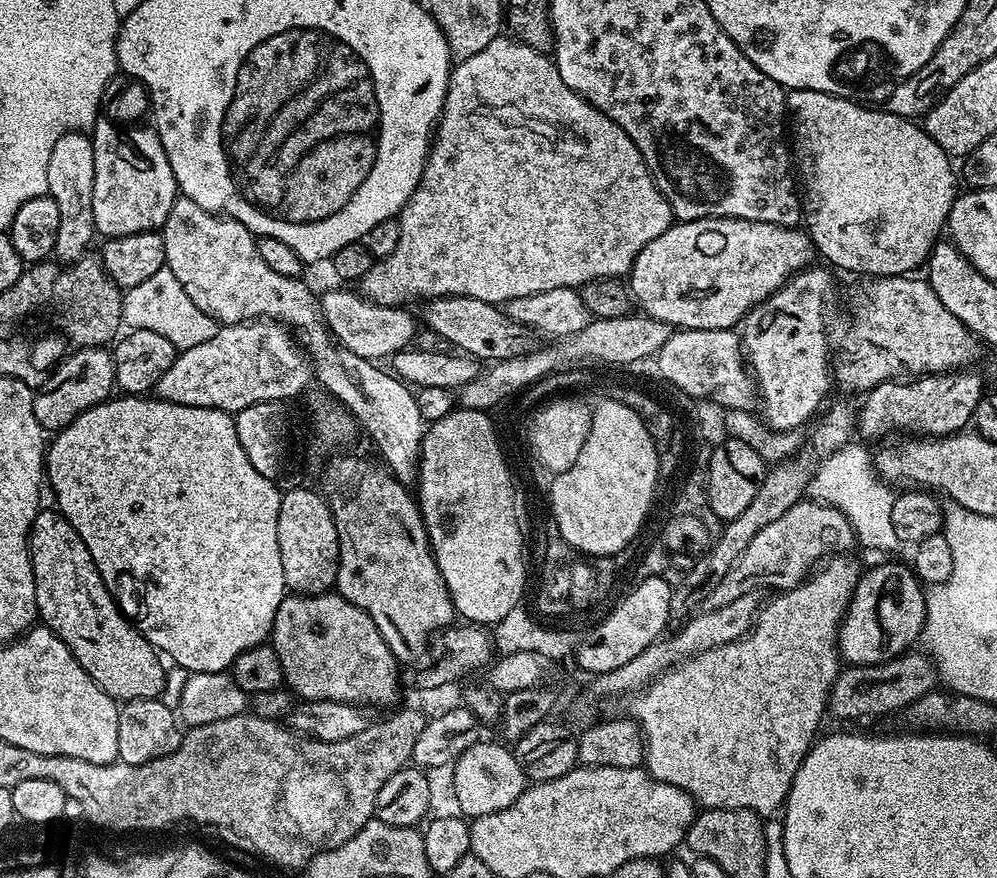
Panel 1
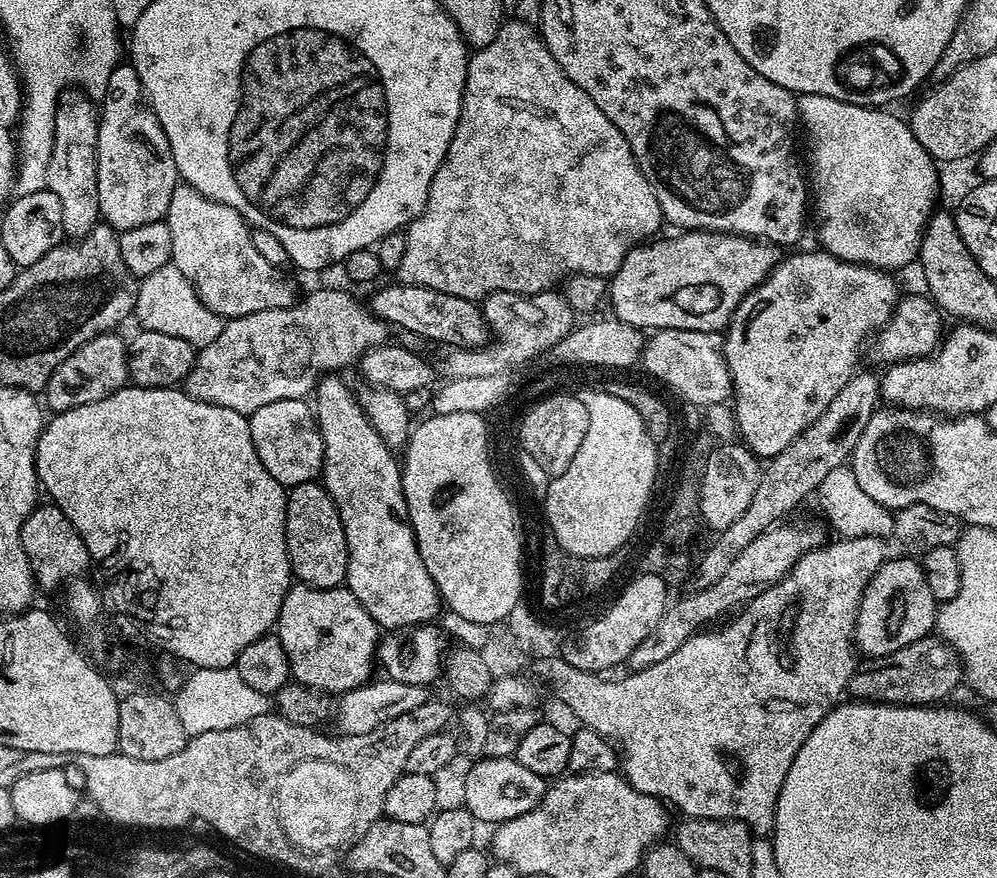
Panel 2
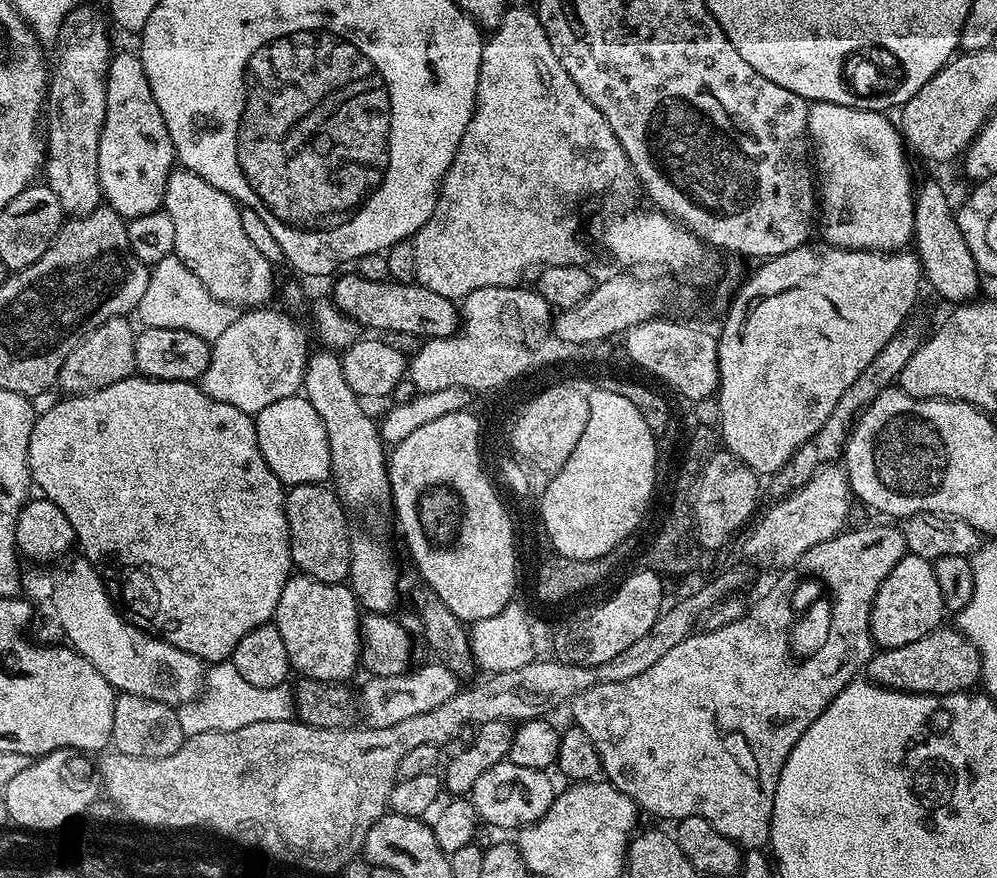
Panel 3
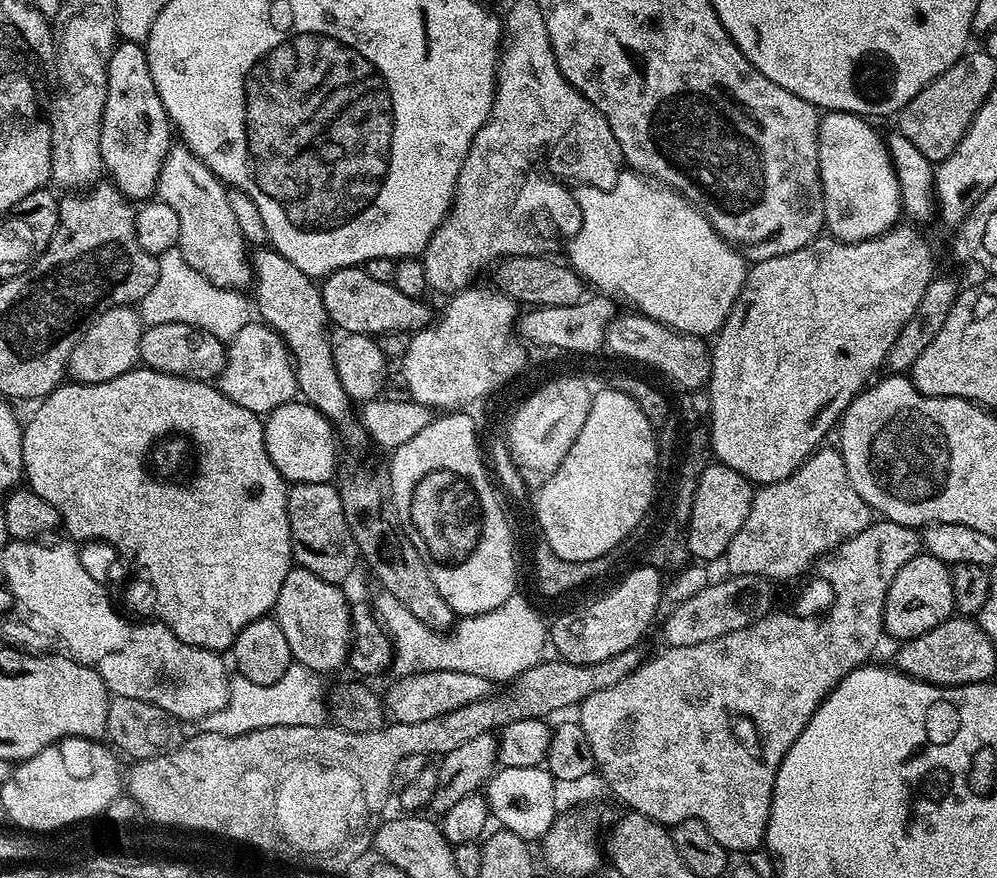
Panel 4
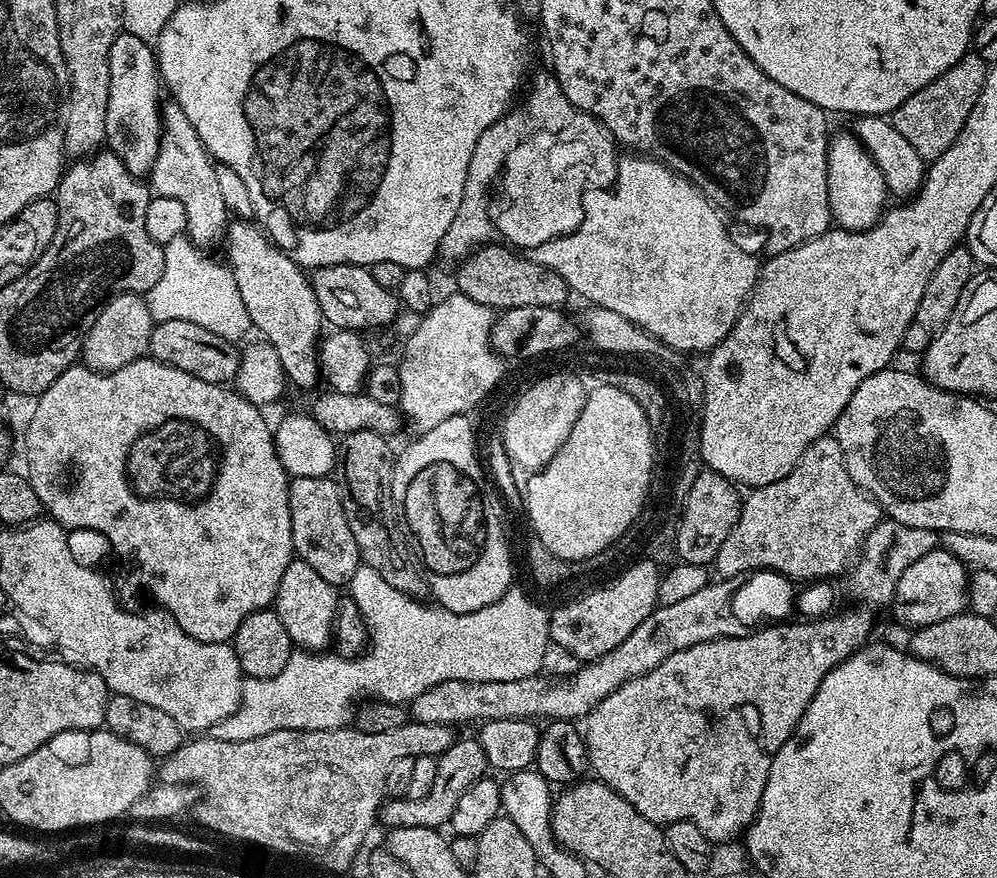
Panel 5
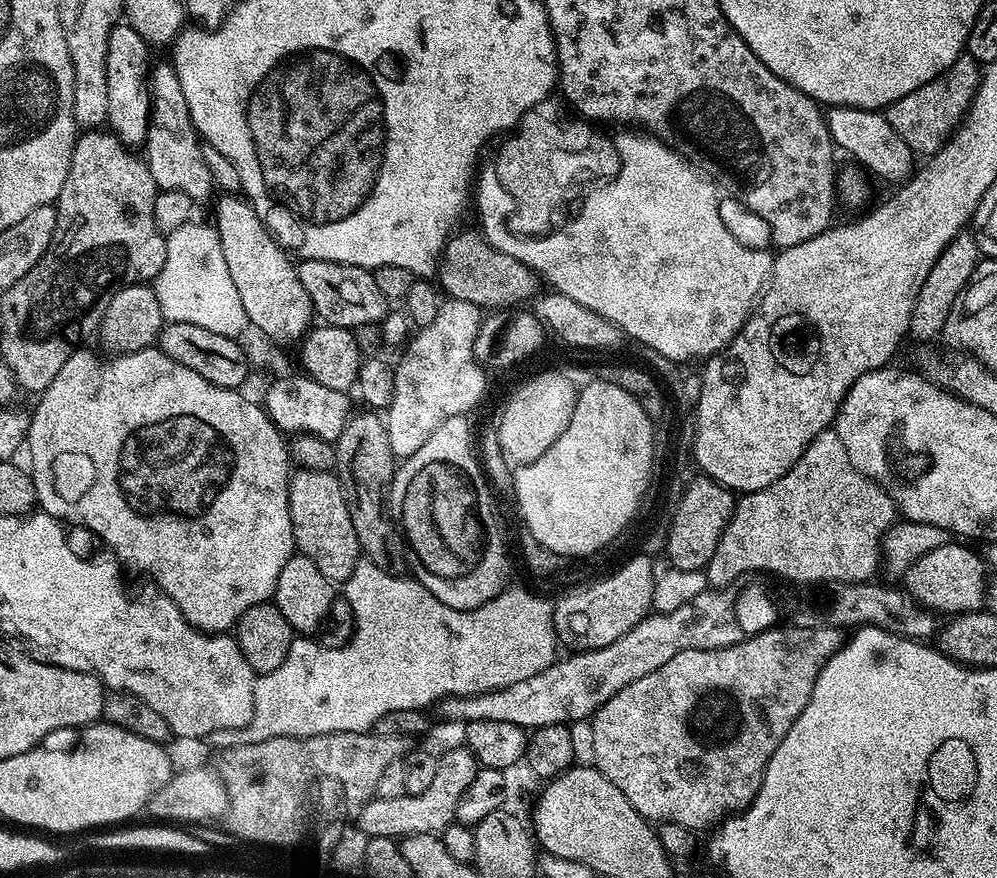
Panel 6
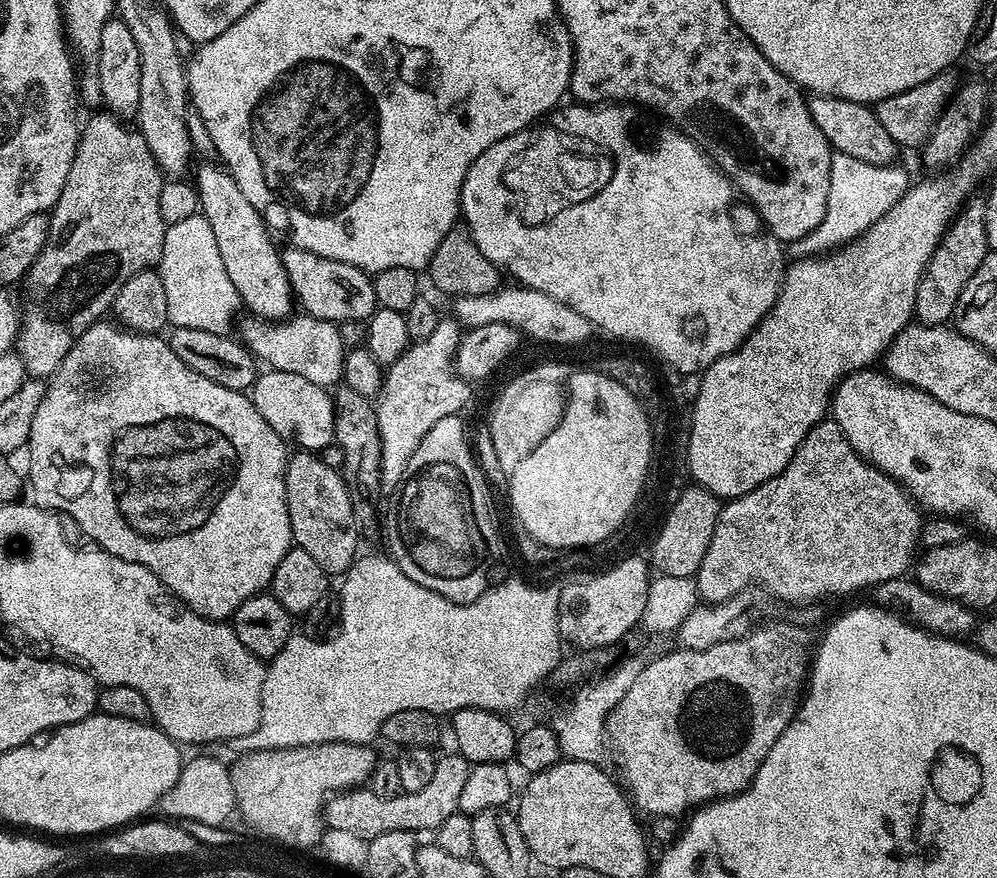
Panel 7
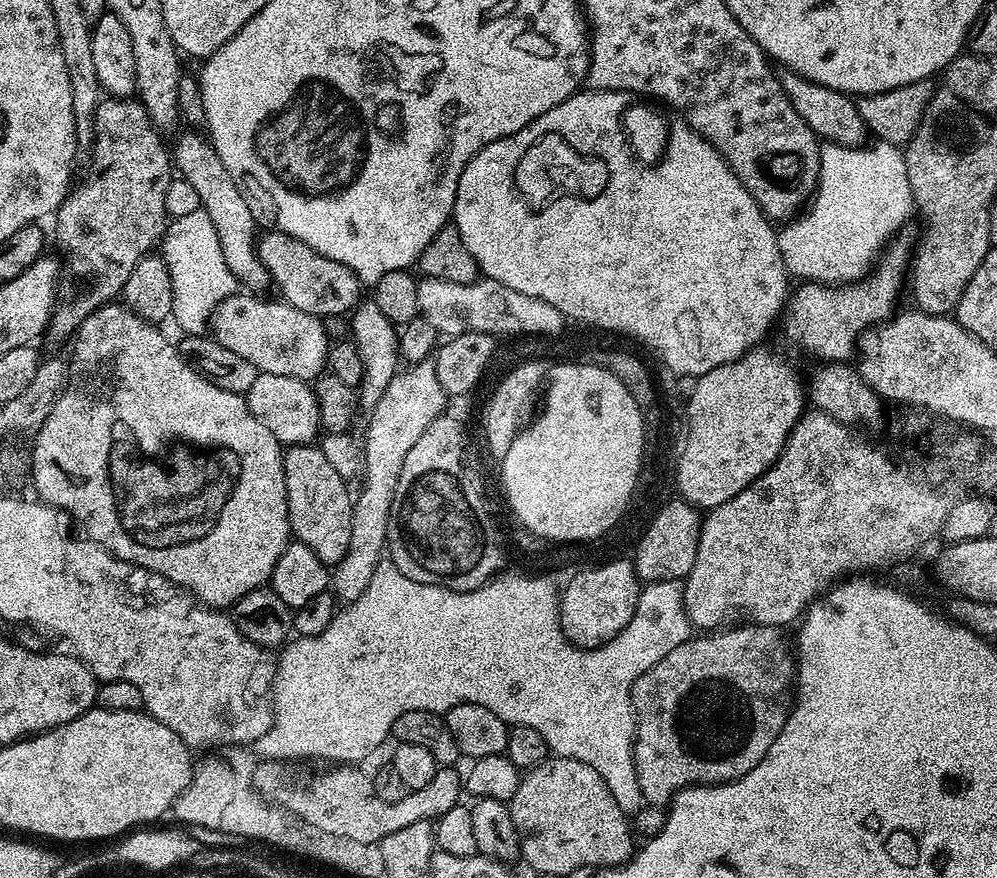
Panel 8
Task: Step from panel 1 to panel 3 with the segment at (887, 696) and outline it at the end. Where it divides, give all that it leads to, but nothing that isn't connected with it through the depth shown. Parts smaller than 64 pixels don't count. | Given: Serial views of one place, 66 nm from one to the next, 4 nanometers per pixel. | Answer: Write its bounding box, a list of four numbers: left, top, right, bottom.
[866,626,981,696]

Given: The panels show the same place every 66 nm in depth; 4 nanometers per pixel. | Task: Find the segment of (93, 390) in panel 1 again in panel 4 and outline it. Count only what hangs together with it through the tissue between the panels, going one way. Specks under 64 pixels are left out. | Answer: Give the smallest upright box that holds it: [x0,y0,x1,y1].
[67,307,142,384]

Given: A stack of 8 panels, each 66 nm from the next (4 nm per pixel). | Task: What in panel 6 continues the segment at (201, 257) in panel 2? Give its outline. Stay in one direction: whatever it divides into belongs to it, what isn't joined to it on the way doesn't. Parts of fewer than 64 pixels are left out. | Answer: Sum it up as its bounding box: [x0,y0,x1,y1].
[142,62,214,202]

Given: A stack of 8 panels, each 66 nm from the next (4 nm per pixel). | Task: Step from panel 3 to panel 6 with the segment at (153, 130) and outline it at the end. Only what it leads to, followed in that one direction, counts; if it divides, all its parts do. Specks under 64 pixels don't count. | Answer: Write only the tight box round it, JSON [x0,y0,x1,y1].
[106,22,152,150]

